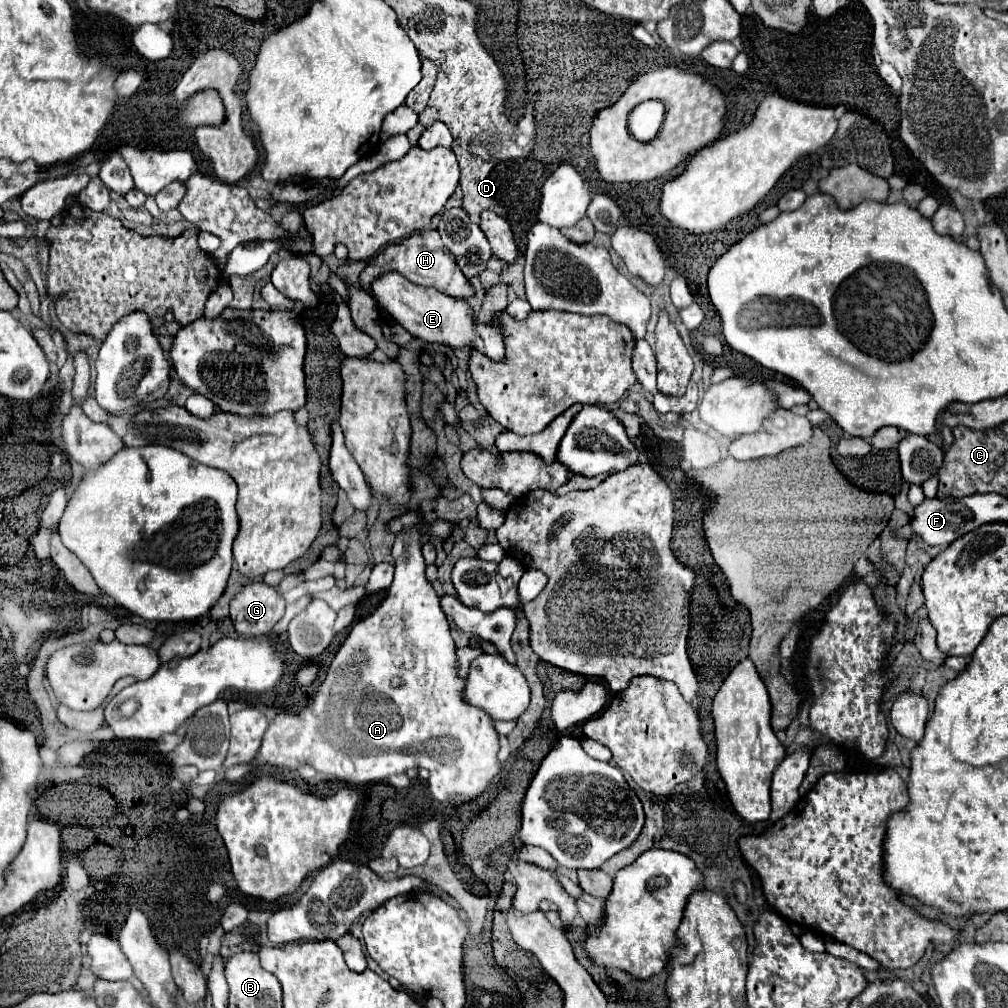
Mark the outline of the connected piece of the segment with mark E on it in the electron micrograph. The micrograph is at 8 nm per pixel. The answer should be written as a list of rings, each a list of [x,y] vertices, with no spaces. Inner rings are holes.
[[[388,271],[382,277],[378,277],[370,285],[370,293],[376,297],[378,305],[382,309],[386,309],[410,335],[414,335],[422,341],[444,343],[444,345],[458,347],[458,349],[470,345],[470,347],[486,353],[494,361],[502,361],[502,357],[504,357],[500,327],[494,325],[492,321],[488,321],[484,325],[476,325],[470,305],[462,299],[444,295],[444,293],[436,291],[434,287],[420,287],[420,285],[408,281],[406,277],[402,277],[398,271]]]

